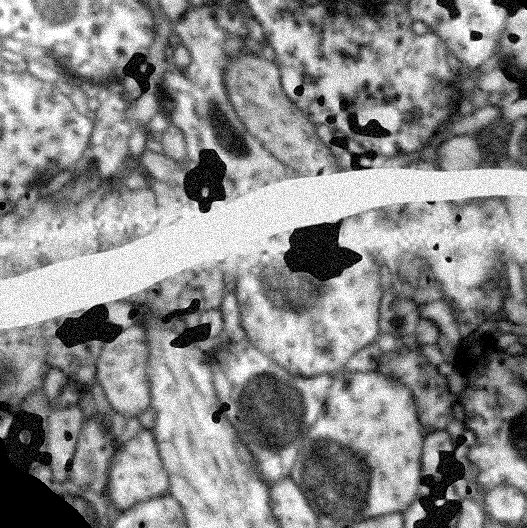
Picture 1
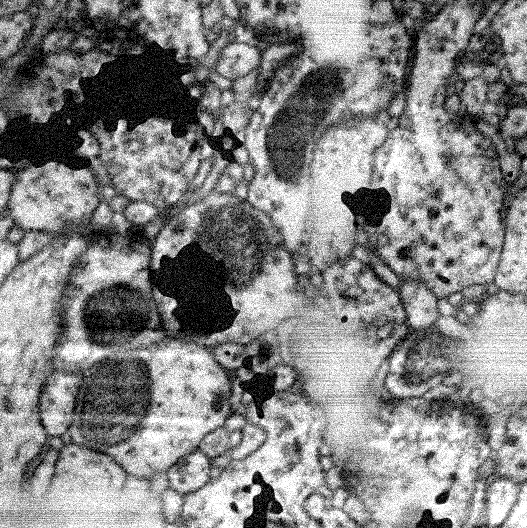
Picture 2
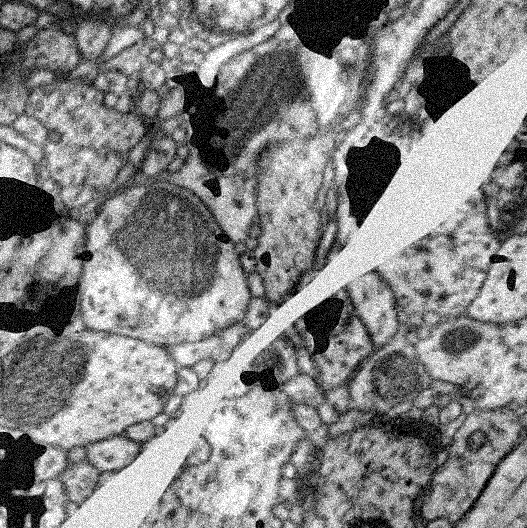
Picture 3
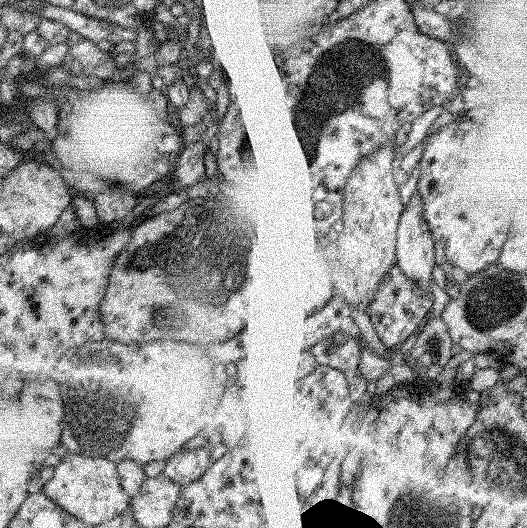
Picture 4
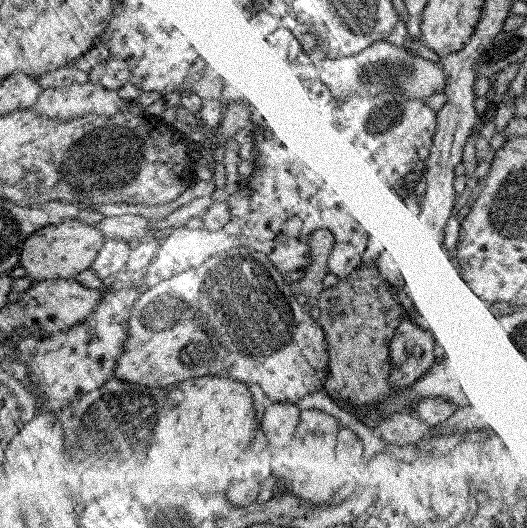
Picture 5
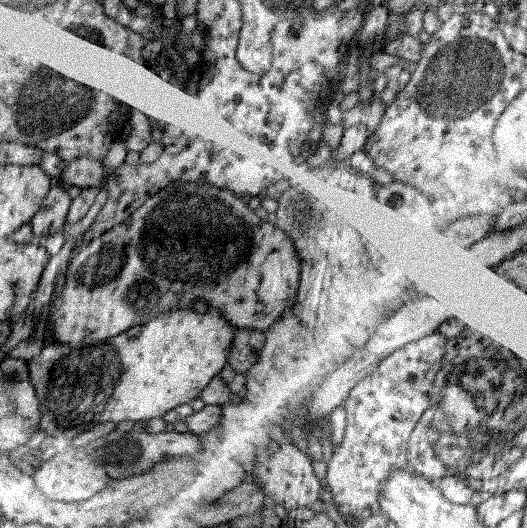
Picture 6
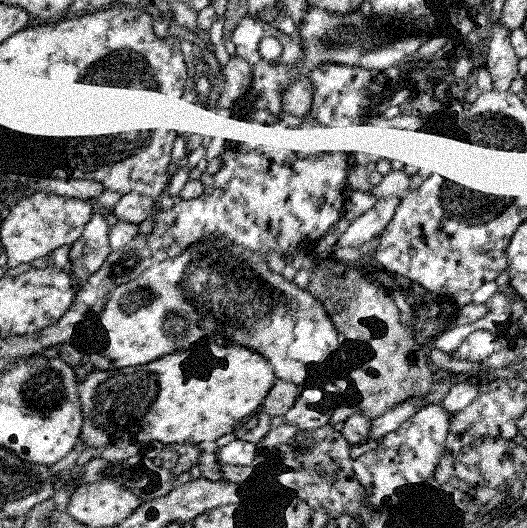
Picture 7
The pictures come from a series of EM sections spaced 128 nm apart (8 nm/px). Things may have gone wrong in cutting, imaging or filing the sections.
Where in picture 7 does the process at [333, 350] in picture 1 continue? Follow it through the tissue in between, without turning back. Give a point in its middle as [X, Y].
[175, 305]

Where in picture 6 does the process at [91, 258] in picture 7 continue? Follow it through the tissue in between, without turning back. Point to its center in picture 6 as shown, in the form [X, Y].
[52, 220]

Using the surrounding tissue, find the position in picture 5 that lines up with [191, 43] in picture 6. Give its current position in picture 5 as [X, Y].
[239, 146]

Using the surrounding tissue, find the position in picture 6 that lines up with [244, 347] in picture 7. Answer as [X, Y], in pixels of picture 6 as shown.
[211, 297]

